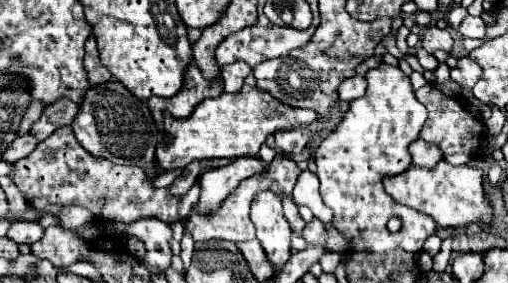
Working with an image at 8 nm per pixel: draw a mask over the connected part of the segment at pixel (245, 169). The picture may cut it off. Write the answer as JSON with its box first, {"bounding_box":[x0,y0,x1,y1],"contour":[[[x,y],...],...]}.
{"bounding_box":[195,158,263,214],"contour":[[[237,158],[223,168],[207,170],[199,176],[199,202],[195,204],[197,214],[213,214],[221,208],[223,200],[239,186],[241,180],[251,178],[263,170],[263,160],[259,158]]]}

